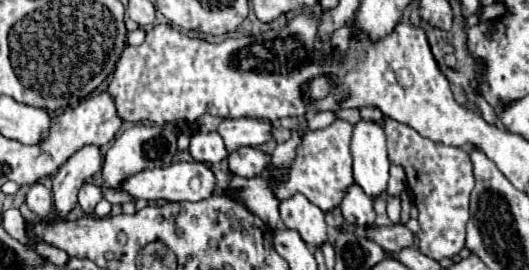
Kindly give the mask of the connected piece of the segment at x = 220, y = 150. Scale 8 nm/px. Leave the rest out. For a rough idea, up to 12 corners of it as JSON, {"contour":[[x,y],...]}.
{"contour":[[217,131],[195,133],[189,153],[201,163],[219,163],[227,149]]}

